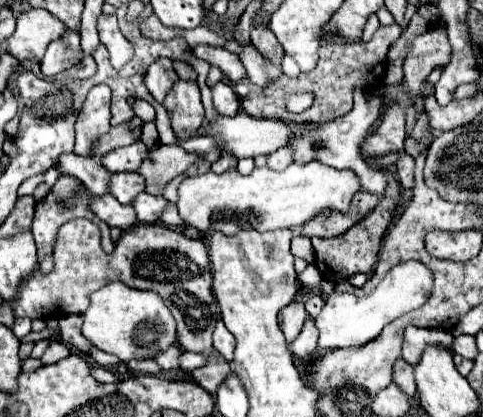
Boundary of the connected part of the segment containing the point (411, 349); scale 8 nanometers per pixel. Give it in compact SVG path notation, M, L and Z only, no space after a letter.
M408 326L404 332L404 346L402 346L402 358L410 362L412 366L420 362L426 346L442 344L446 348L452 346L452 334L448 330L430 330L430 328L418 328Z

